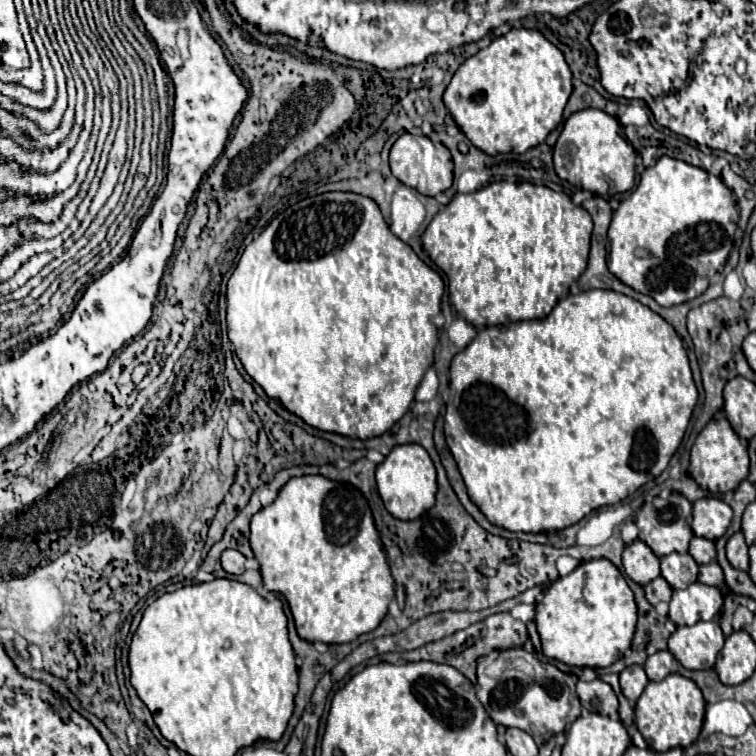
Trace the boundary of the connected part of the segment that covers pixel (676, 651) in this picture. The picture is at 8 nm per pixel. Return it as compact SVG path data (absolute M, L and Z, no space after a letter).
M716 622L680 626L668 638L668 650L688 670L706 670L716 662L724 646L724 634Z

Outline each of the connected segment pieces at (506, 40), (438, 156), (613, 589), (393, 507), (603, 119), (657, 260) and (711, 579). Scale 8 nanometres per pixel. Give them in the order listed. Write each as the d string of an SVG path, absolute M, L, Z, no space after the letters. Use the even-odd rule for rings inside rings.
M512 28L504 36L498 36L490 46L478 54L466 58L448 88L444 90L444 104L452 114L456 126L468 136L468 140L486 154L524 154L546 140L546 136L560 124L562 110L572 94L572 72L564 60L564 54L550 44L538 30Z
M404 132L392 146L390 150L390 168L392 174L406 186L416 188L420 194L424 196L436 196L444 190L448 190L452 186L452 156L442 144L435 145L426 136L416 136ZM434 160L434 162L432 162ZM428 164L436 164L436 166L428 166Z
M606 560L582 562L574 572L558 578L536 604L536 626L542 652L568 666L606 668L630 648L636 628L636 602L624 576Z
M420 444L394 446L382 464L376 468L378 494L384 508L398 520L416 520L422 512L434 506L436 496L436 470L428 452Z
M586 108L574 112L562 128L562 134L554 146L554 170L562 180L570 184L590 190L592 194L606 196L626 192L634 186L634 160L636 152L630 142L624 138L624 130L620 122L606 112L598 112L596 108Z
M662 156L652 168L646 168L640 176L640 182L636 186L636 190L618 206L618 210L614 211L612 217L612 224L608 229L608 240L610 244L610 250L608 253L608 268L610 272L620 278L626 286L642 292L642 294L648 294L652 296L660 306L676 306L676 304L684 304L696 296L700 296L708 284L710 284L710 276L714 272L720 272L728 260L728 254L732 250L732 244L734 244L734 232L736 232L736 224L738 224L738 208L736 208L736 202L734 202L734 196L730 192L730 188L726 188L726 184L716 178L714 174L702 170L702 168L696 168L692 164L686 164L682 160L674 160L670 156Z
M710 562L710 564L700 566L698 582L708 584L708 586L716 586L716 588L722 588L724 586L724 576L722 576L722 568L718 568L718 562Z

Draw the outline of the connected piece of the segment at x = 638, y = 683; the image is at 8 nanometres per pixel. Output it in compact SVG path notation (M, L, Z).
M628 666L622 674L620 674L620 688L622 694L628 698L628 702L634 706L636 700L640 698L642 690L646 688L648 678L642 666Z

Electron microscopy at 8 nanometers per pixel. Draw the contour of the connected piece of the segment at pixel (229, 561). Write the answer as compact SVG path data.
M224 550L222 552L222 568L228 574L242 574L246 558L238 550Z

